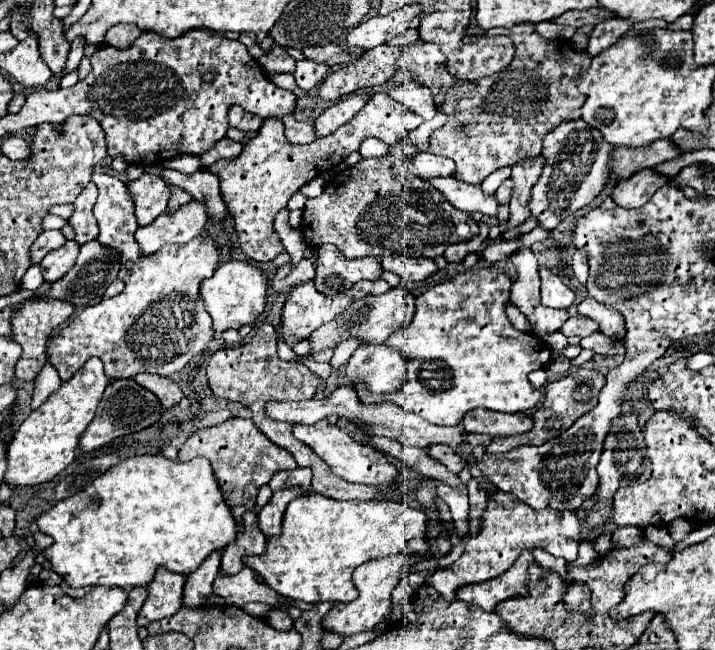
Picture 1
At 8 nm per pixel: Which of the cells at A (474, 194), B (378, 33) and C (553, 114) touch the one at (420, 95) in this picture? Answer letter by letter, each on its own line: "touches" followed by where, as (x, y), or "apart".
A: apart
B: apart
C: touches (429, 89)

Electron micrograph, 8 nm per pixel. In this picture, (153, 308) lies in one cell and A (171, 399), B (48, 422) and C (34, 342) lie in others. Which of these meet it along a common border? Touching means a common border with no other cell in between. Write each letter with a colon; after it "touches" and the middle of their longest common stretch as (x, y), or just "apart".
A: touches (152, 373)
B: touches (86, 361)
C: touches (45, 348)

